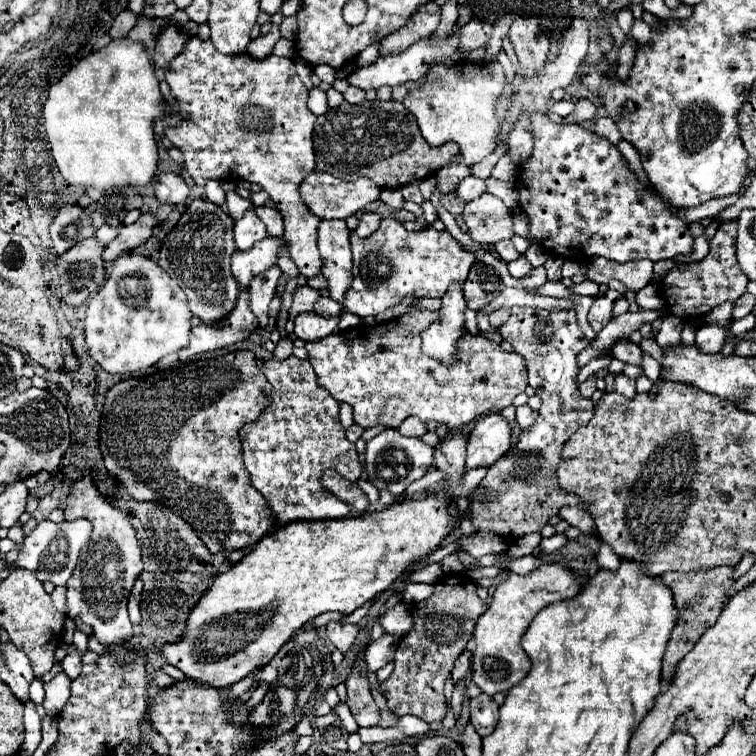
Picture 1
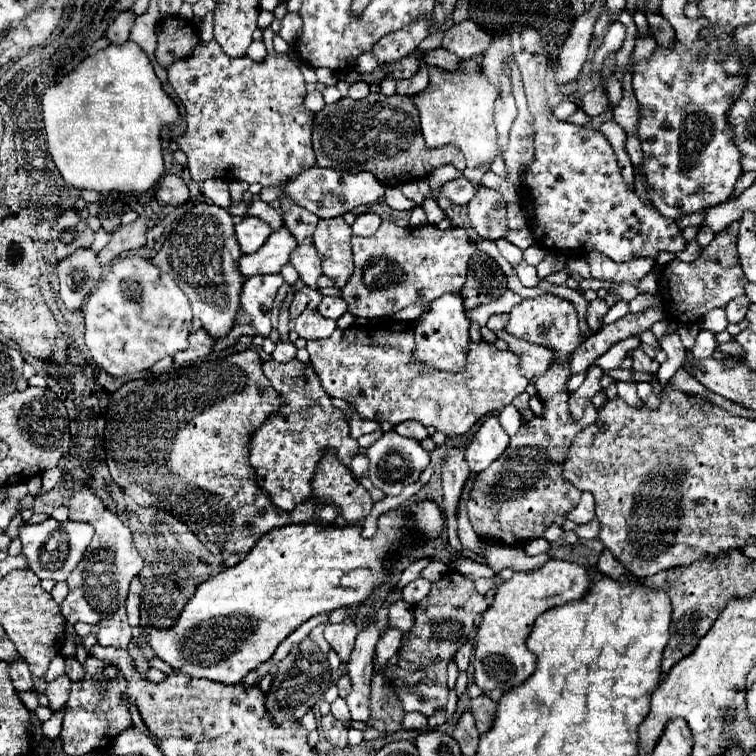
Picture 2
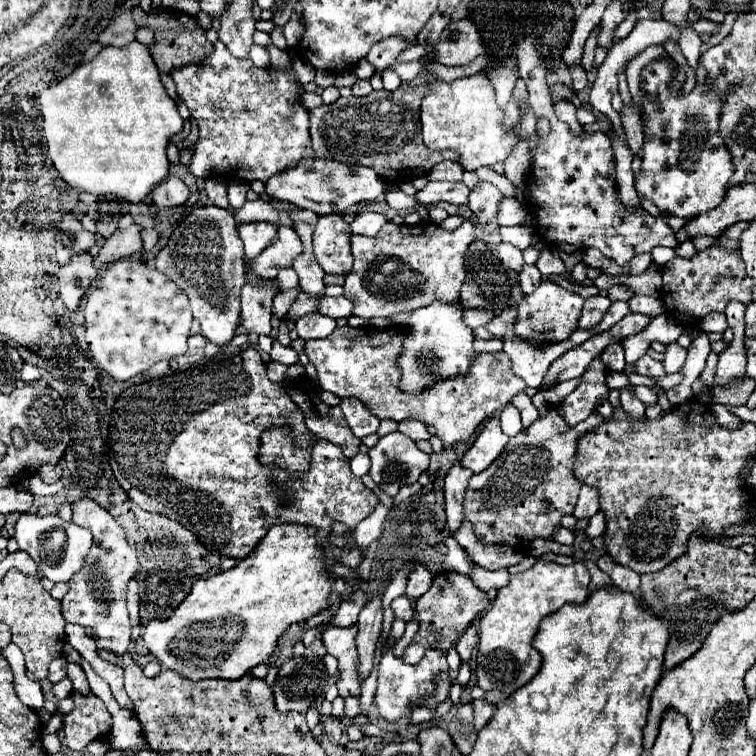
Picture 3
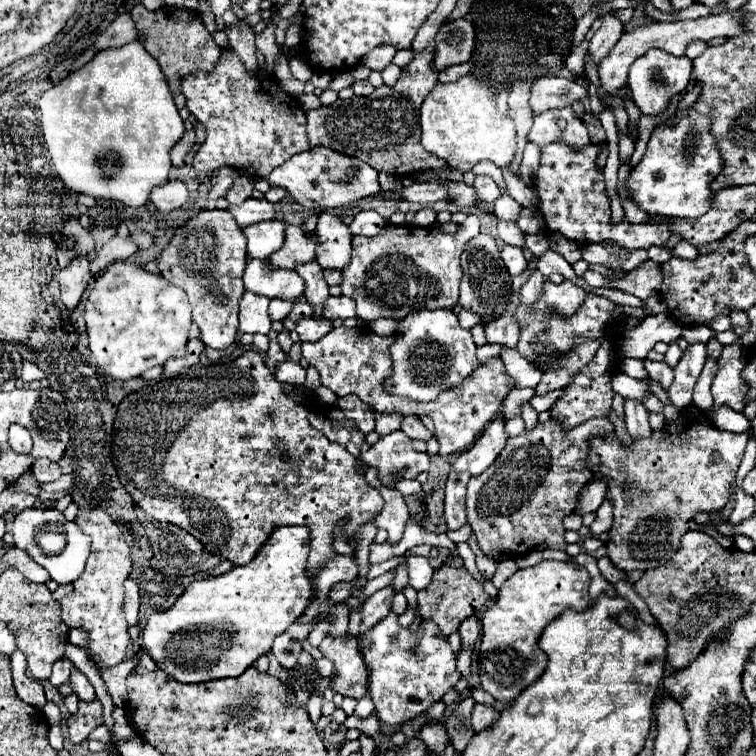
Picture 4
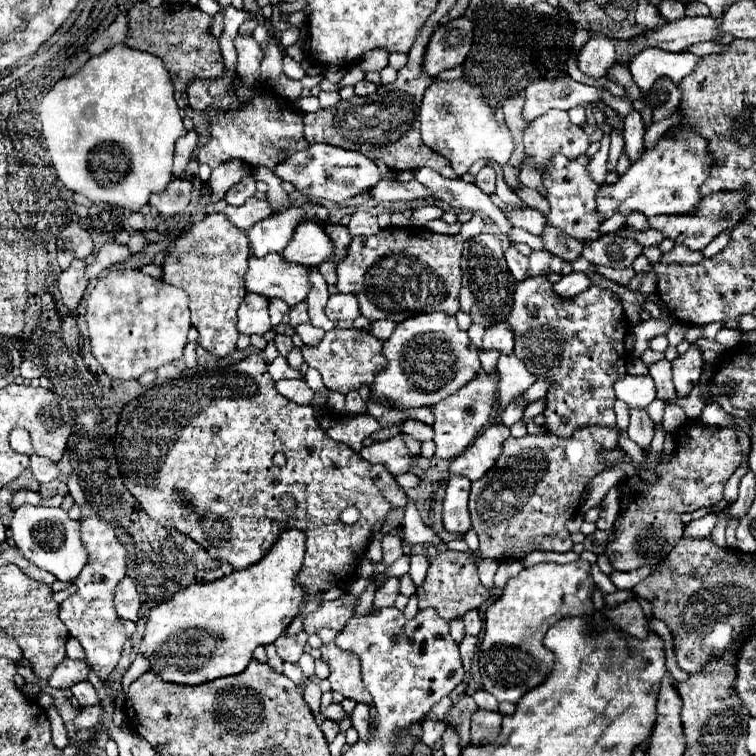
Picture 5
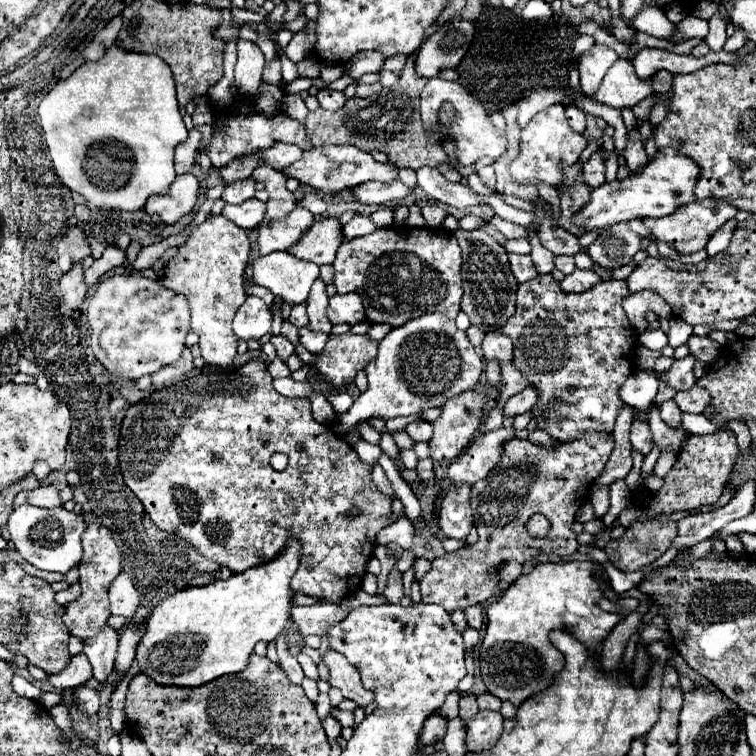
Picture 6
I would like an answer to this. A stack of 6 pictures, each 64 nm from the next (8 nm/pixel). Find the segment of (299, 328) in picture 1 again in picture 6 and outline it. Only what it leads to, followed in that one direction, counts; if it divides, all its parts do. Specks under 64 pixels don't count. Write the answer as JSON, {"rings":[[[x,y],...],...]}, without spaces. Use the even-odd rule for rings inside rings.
{"rings":[[[300,328],[298,336],[300,336],[300,342],[306,346],[306,350],[312,354],[318,354],[322,350],[322,346],[326,344],[326,338],[328,338],[324,332],[314,332],[310,328]]]}

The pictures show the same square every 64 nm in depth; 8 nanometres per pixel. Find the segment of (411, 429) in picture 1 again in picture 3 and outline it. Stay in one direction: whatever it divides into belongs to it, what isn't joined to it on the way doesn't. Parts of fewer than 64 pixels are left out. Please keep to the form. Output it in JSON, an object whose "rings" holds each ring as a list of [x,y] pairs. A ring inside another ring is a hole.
{"rings":[[[418,420],[400,422],[400,424],[398,424],[398,432],[406,434],[408,438],[412,438],[412,440],[416,440],[416,442],[418,442],[418,440],[428,440],[428,438],[430,438],[426,426],[424,426],[422,422],[418,422]]]}

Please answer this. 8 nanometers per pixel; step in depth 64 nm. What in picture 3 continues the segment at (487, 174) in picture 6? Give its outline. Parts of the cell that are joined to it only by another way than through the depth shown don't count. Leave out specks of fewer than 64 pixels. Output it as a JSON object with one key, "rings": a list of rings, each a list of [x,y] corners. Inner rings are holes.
{"rings":[[[478,182],[468,198],[468,208],[474,214],[474,222],[482,226],[486,232],[494,232],[500,228],[498,224],[500,202],[502,202],[502,194],[490,182]]]}

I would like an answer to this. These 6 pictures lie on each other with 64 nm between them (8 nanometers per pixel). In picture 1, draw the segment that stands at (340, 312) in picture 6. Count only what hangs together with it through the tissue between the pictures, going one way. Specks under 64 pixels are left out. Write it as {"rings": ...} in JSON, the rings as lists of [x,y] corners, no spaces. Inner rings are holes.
{"rings":[[[320,296],[318,302],[314,304],[314,312],[316,312],[318,316],[330,318],[330,316],[334,316],[334,314],[340,314],[340,312],[342,312],[342,306],[336,304],[330,296]]]}

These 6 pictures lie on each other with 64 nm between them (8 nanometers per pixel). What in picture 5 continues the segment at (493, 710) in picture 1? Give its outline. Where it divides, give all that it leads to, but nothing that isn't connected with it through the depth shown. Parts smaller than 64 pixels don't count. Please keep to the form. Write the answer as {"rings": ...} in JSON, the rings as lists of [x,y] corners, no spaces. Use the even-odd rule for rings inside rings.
{"rings":[[[478,708],[472,714],[472,744],[488,744],[492,742],[502,724],[502,714],[500,712],[490,712],[484,708]]]}

